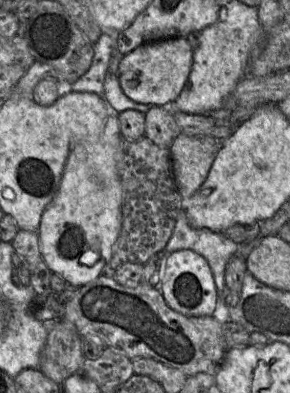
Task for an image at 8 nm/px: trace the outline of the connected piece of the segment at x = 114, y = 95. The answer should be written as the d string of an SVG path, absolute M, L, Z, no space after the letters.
M115 48L111 56L108 70L104 81L104 94L103 97L113 109L113 112L124 110L137 110L146 113L150 109L150 105L141 104L130 99L122 90L118 79L119 62L122 58L120 52Z

